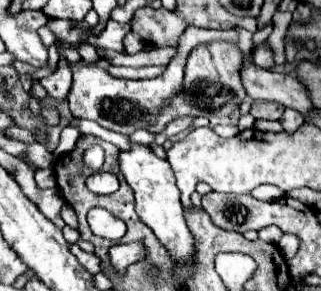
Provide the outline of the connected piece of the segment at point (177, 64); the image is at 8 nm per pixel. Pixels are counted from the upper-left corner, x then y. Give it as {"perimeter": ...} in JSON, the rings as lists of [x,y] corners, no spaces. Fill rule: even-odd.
{"perimeter":[[[188,27],[176,49],[178,55],[172,59],[172,63],[166,67],[166,71],[154,79],[140,79],[140,81],[116,79],[98,65],[72,67],[74,77],[72,77],[72,87],[68,93],[72,115],[76,115],[78,119],[96,121],[104,129],[110,129],[110,131],[116,131],[122,135],[132,135],[136,129],[148,129],[152,123],[156,123],[156,119],[160,117],[160,111],[168,105],[168,101],[172,101],[180,93],[180,87],[184,83],[182,73],[184,73],[184,63],[186,63],[188,53],[200,43],[214,43],[214,41],[236,43],[238,37],[228,39],[228,30]]]}

